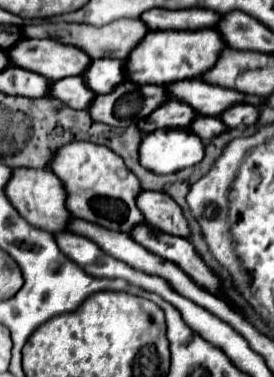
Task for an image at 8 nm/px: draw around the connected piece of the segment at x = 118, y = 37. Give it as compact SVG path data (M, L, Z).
M114 20L106 26L88 26L88 24L64 24L64 22L42 22L42 24L30 24L24 26L24 36L26 38L52 38L52 40L60 40L62 44L72 44L80 50L84 50L90 58L108 58L114 56L118 60L126 60L130 56L130 50L134 50L134 46L138 46L138 42L142 42L142 38L150 32L150 28L140 20Z

